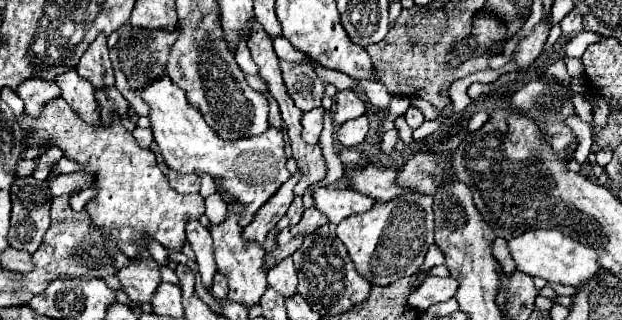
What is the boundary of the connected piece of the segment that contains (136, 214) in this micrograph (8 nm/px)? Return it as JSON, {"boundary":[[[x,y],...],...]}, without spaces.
{"boundary":[[[54,99],[50,101],[48,105],[44,105],[44,111],[40,117],[30,117],[30,115],[24,115],[18,119],[22,129],[34,129],[32,131],[32,139],[26,139],[28,147],[38,147],[42,145],[44,141],[54,141],[56,147],[60,147],[68,159],[80,163],[84,167],[86,173],[92,173],[96,175],[96,189],[98,189],[98,195],[86,205],[94,225],[98,229],[102,229],[104,237],[110,237],[120,249],[124,255],[128,255],[130,259],[140,259],[142,257],[142,249],[146,249],[146,243],[144,243],[144,235],[150,235],[152,239],[156,239],[158,243],[162,243],[164,247],[168,249],[174,249],[174,251],[180,251],[184,245],[186,245],[186,223],[190,221],[198,221],[202,215],[204,215],[204,199],[200,195],[180,195],[176,193],[168,179],[164,177],[164,173],[160,171],[158,163],[156,163],[156,157],[152,151],[148,149],[142,149],[136,139],[132,137],[132,133],[128,133],[122,125],[120,125],[120,119],[114,119],[110,127],[90,127],[86,125],[70,107],[64,99]]]}

